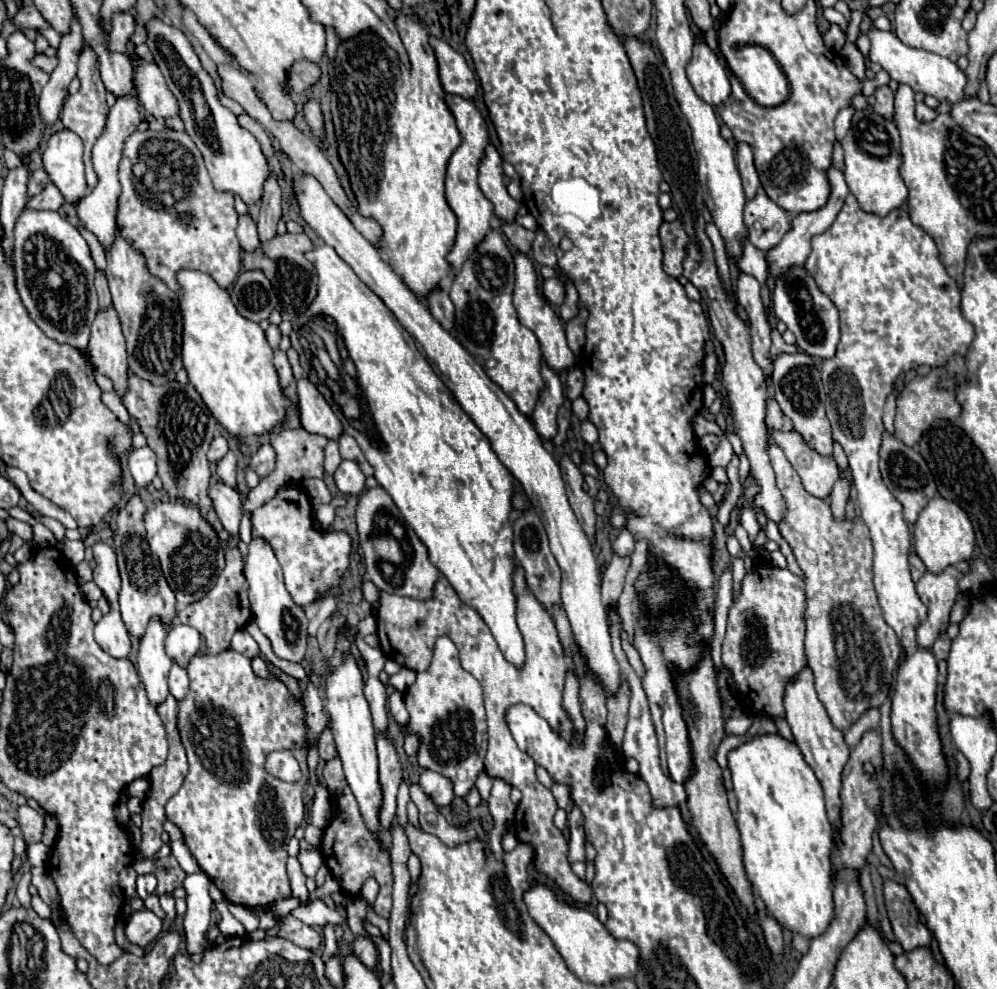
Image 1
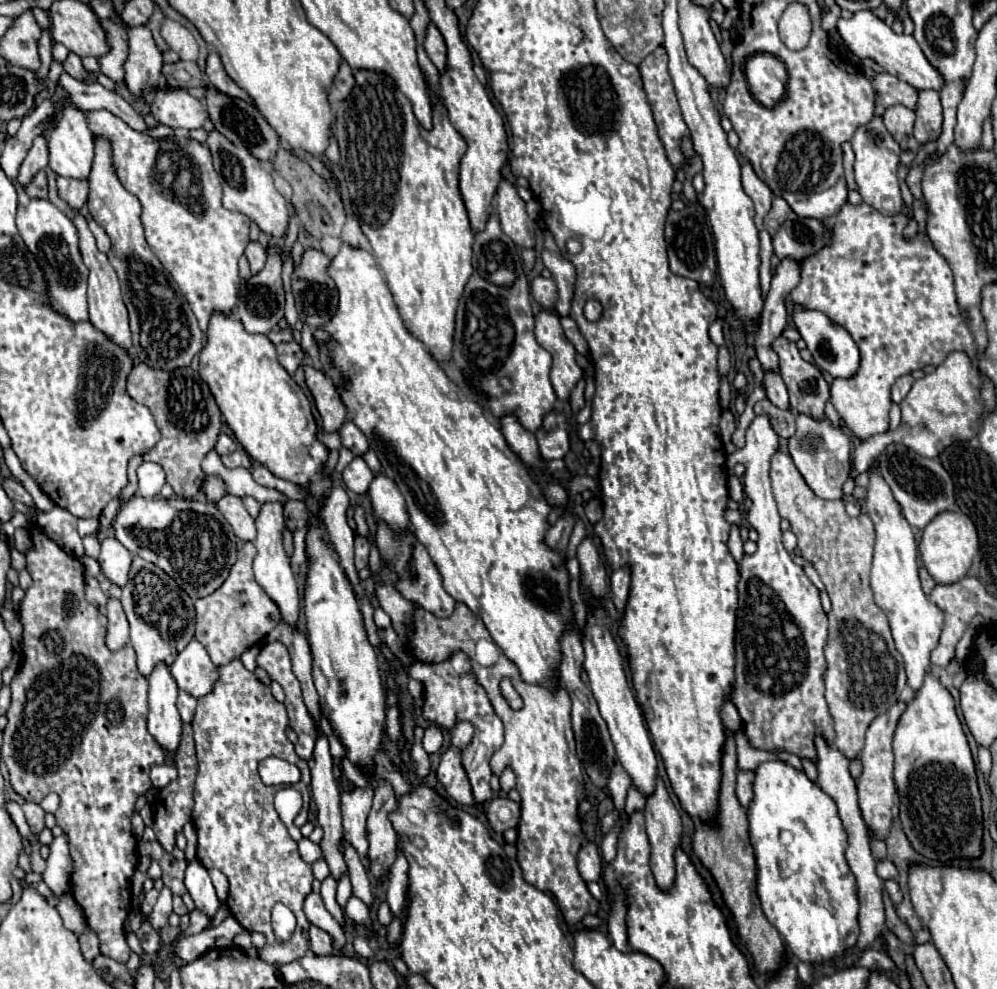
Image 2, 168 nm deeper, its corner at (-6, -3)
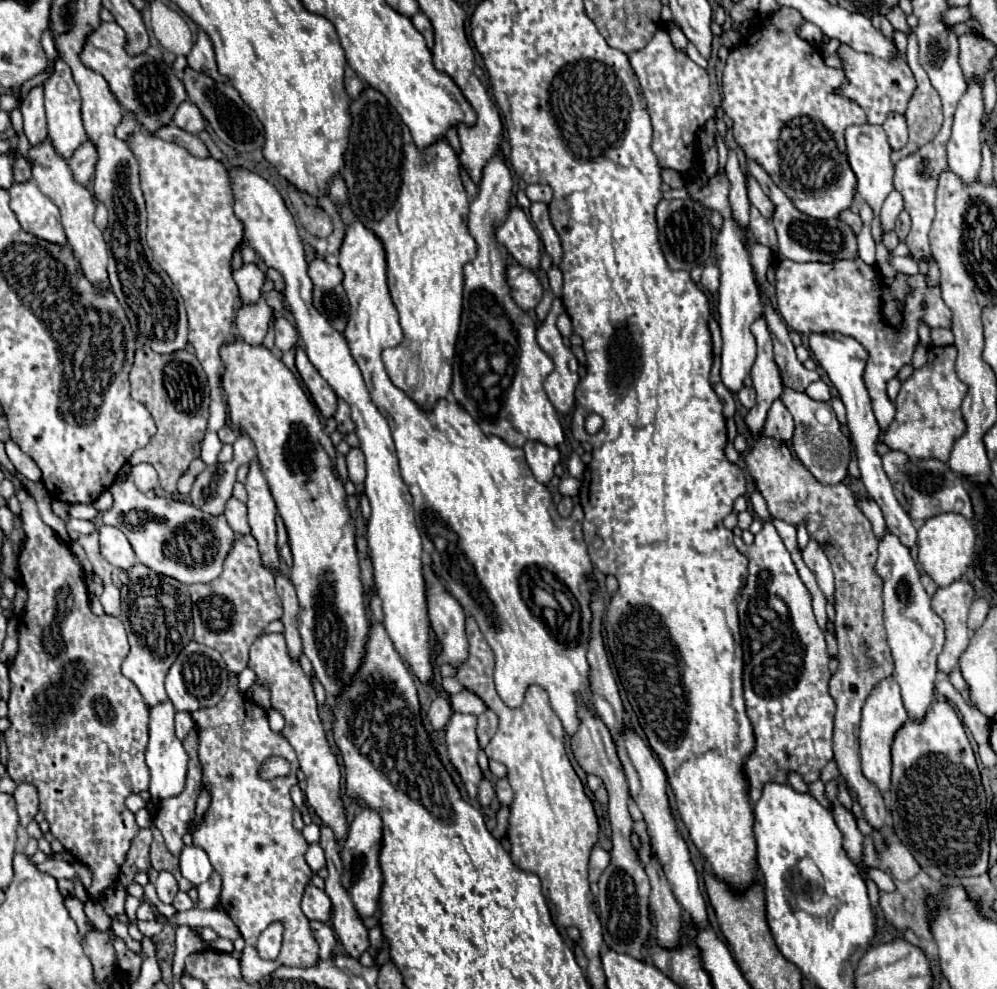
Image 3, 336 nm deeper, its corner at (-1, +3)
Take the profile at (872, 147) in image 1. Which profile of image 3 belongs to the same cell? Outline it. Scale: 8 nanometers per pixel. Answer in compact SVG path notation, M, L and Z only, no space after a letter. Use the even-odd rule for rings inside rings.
M861 124L861 126L849 126L845 130L845 140L847 140L847 158L857 176L857 192L873 208L873 212L879 214L881 204L893 190L893 164L889 158L891 146L887 142L887 136L881 126Z

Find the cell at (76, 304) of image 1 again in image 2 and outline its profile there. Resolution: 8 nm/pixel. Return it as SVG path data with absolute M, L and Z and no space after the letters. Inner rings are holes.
M28 200L26 204L18 206L16 214L18 232L26 244L26 248L34 254L38 266L42 266L42 274L46 278L46 298L50 308L70 322L88 322L88 274L86 264L82 262L80 246L78 246L78 230L74 230L72 220L60 212L50 200Z

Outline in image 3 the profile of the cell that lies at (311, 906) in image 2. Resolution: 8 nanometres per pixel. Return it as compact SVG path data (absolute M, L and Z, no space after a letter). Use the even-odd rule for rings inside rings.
M311 882L305 888L305 896L301 900L301 908L303 908L303 914L309 920L327 922L329 916L331 916L331 900L329 900L329 896L323 890L319 890L317 886L313 886Z

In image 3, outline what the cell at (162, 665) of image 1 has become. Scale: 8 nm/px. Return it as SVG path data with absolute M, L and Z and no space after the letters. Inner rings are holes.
M163 702L157 704L155 708L151 708L151 720L149 720L149 746L147 746L147 766L151 770L151 786L149 792L155 800L163 800L163 798L171 798L171 796L179 796L185 788L185 776L187 776L187 752L183 748L183 744L177 740L175 736L175 728L173 728L173 718L175 718L175 710L171 702Z

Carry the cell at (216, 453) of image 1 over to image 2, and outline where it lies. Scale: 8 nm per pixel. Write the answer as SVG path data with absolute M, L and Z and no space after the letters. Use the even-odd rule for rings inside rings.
M220 434L218 442L216 442L216 450L218 450L220 456L226 456L226 454L230 454L230 452L236 450L236 442L228 434Z

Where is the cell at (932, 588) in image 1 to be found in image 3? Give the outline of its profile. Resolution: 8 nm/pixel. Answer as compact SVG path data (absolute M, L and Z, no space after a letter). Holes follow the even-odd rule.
M955 580L945 588L937 588L933 596L931 606L947 628L947 640L937 662L939 672L947 676L957 668L961 652L965 652L965 648L969 646L971 632L967 628L967 612L973 598L975 598L975 590L965 580Z

